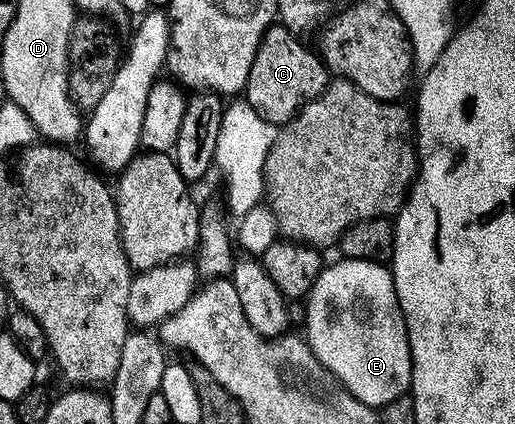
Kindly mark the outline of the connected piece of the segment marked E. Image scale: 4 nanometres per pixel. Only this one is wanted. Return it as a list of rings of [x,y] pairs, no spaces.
[[[342,258],[323,265],[316,284],[312,284],[304,299],[304,341],[326,371],[352,392],[356,400],[380,408],[388,400],[407,393],[412,380],[412,352],[408,344],[408,332],[404,316],[400,312],[398,297],[394,291],[393,273],[381,262]]]

